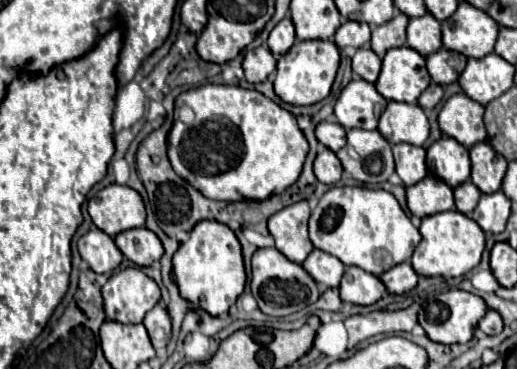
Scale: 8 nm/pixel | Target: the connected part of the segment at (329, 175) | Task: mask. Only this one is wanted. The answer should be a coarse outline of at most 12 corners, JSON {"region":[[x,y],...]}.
{"region":[[324,148],[314,160],[320,182],[334,186],[342,176],[342,164]]}

